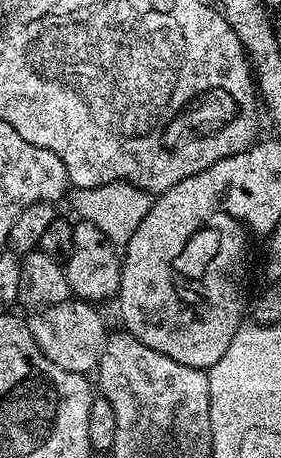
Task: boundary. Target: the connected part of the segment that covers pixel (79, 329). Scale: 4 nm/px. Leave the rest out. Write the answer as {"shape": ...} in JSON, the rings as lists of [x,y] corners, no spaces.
{"shape":[[[71,298],[51,308],[35,311],[31,315],[34,317],[29,317],[30,333],[32,338],[36,338],[36,346],[40,346],[42,353],[52,362],[56,362],[60,370],[90,374],[97,369],[108,329],[94,308],[97,307],[93,303]]]}

